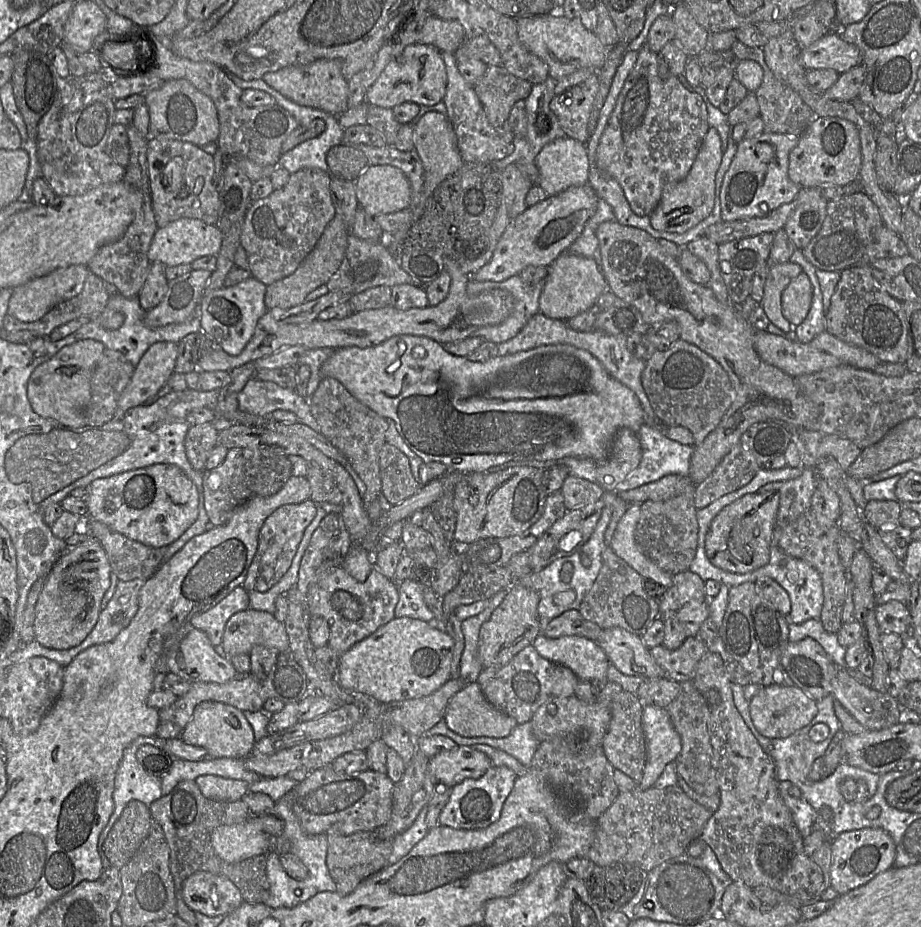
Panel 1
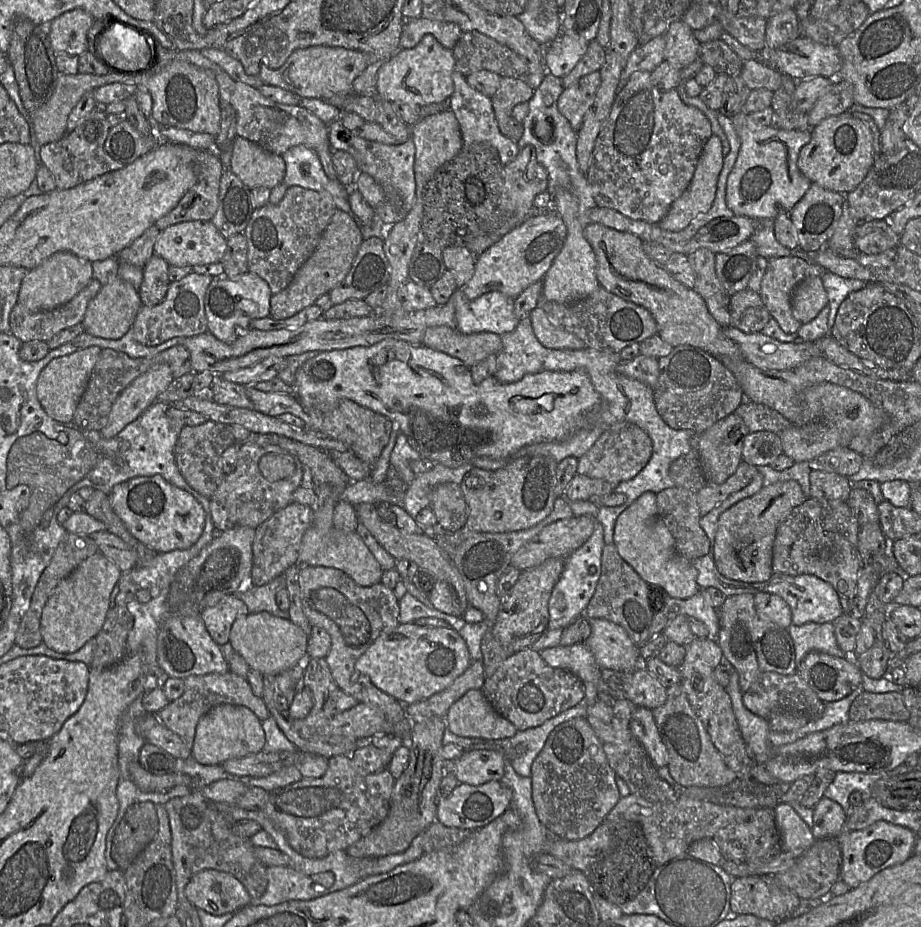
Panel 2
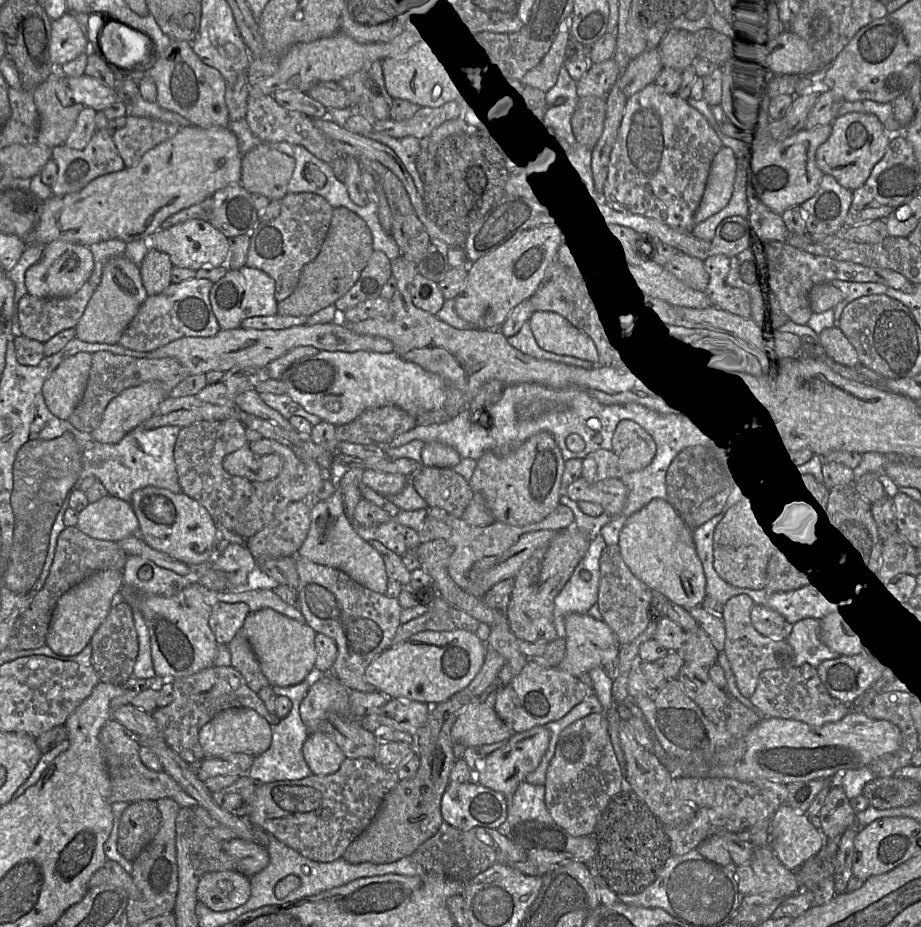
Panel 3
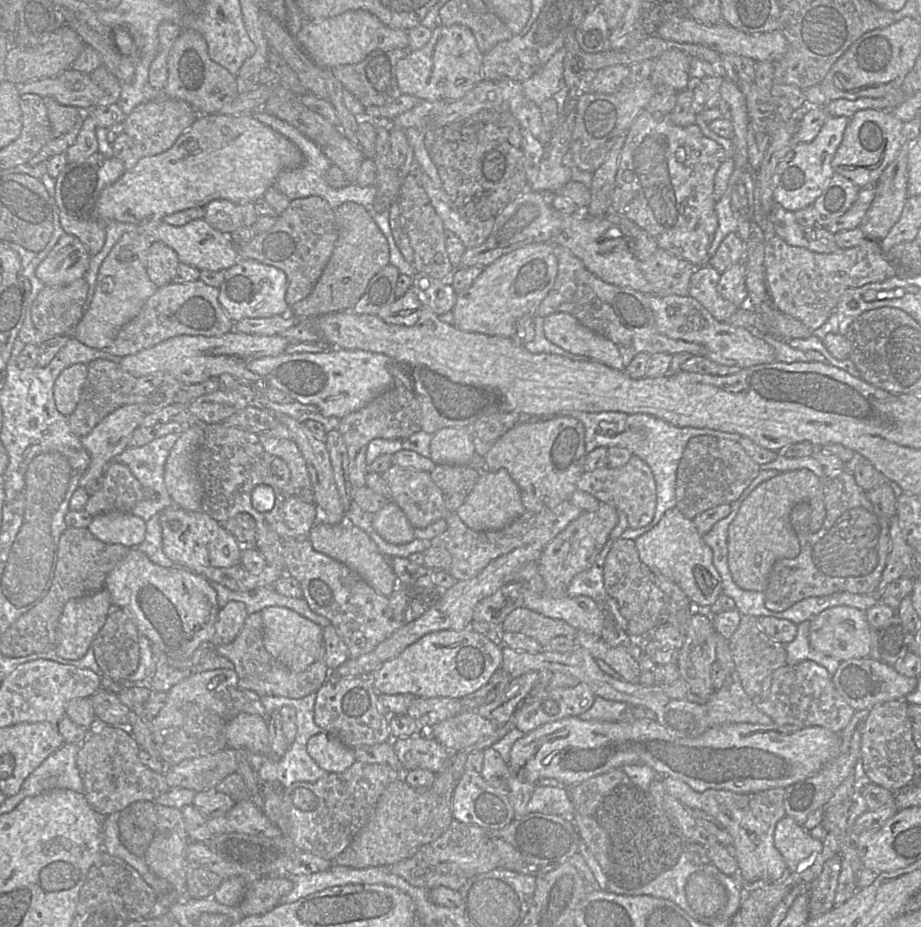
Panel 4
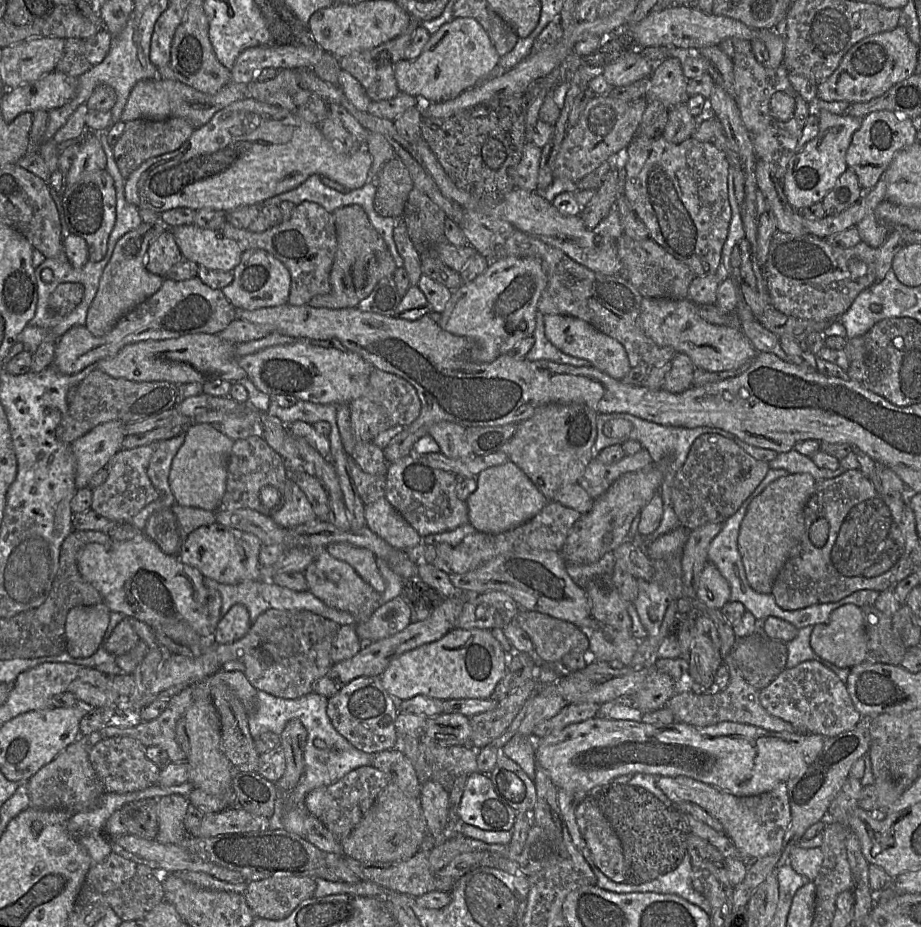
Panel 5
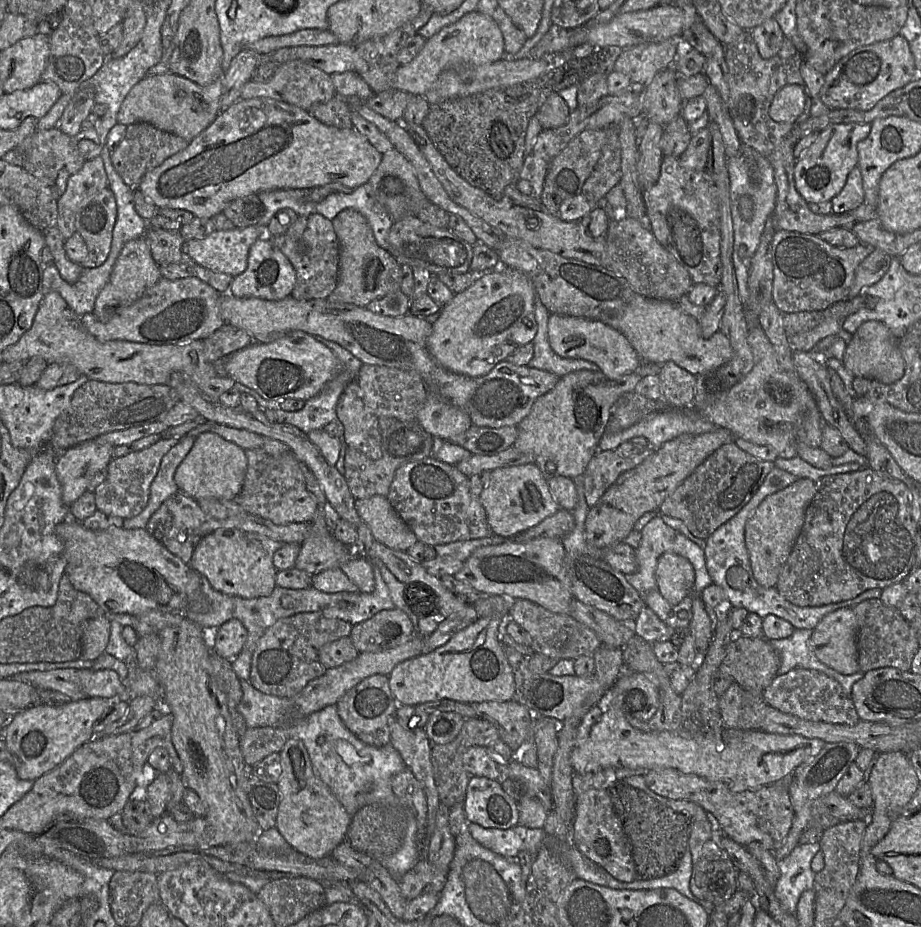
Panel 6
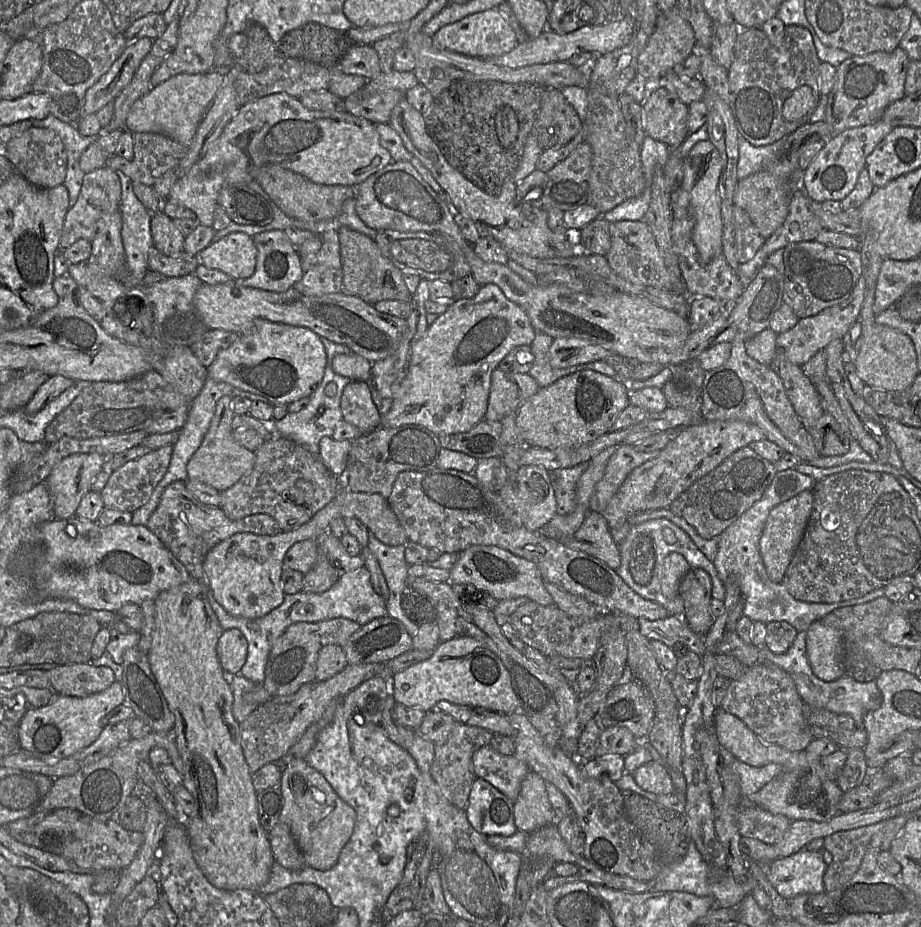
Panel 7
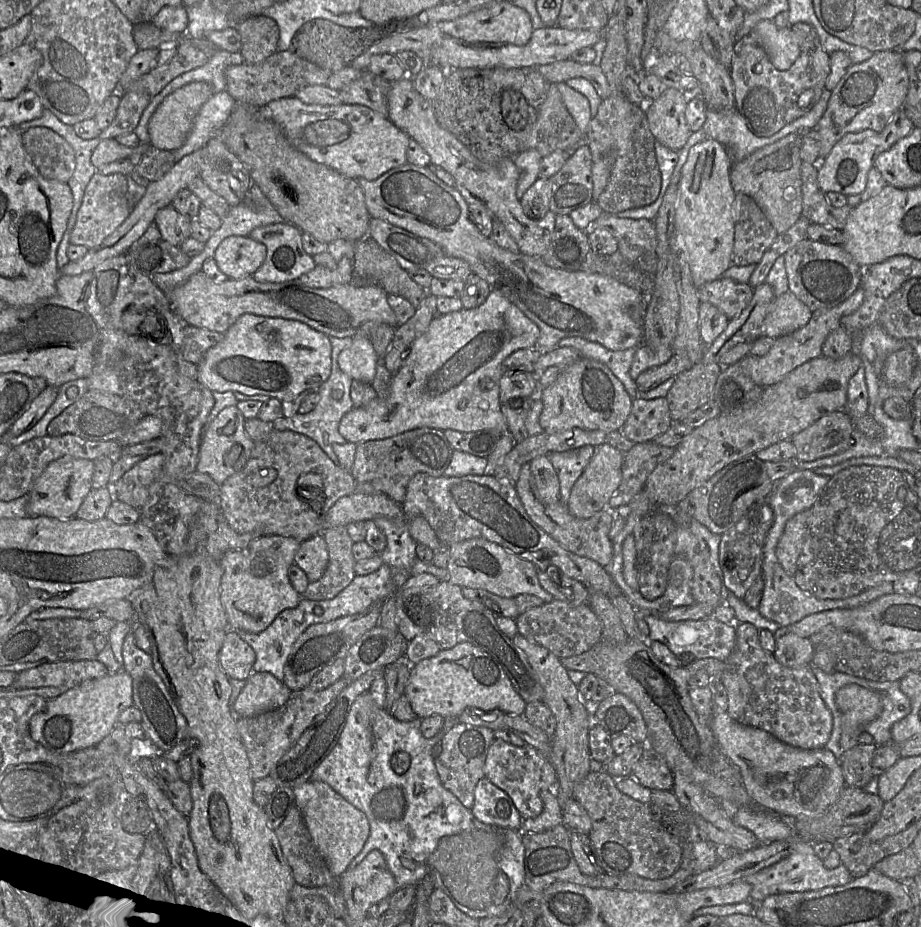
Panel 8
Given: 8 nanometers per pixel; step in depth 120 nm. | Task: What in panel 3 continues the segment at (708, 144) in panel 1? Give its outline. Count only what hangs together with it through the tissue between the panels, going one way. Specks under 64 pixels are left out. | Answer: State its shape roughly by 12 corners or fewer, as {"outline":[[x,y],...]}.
{"outline":[[722,146],[705,177],[694,225],[720,210],[735,170],[733,151]]}

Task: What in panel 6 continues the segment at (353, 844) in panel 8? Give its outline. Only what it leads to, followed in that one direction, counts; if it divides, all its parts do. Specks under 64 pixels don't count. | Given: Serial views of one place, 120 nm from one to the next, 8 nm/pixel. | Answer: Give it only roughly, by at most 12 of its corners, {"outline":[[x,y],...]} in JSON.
{"outline":[[302,741],[281,752],[276,828],[320,859],[351,815],[316,774]]}

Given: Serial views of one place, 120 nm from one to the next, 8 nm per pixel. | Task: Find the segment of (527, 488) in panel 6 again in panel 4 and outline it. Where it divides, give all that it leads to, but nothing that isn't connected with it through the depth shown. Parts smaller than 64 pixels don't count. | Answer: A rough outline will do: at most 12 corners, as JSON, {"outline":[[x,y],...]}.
{"outline":[[505,469],[480,473],[455,514],[471,530],[503,529],[525,512]]}

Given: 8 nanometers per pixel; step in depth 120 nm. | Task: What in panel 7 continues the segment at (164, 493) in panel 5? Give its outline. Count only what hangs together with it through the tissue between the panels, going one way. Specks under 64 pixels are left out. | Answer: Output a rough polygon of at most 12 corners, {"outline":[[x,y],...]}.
{"outline":[[207,377],[173,444],[167,472],[149,501],[132,513],[146,526],[164,490],[186,482],[187,464],[201,446],[217,402],[232,385]]}

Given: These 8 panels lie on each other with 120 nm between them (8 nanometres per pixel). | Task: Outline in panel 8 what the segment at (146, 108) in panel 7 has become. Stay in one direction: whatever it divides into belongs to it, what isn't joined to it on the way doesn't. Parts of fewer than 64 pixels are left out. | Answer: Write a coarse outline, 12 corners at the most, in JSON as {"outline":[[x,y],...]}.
{"outline":[[192,82],[166,96],[149,121],[147,144],[180,148],[214,93]]}

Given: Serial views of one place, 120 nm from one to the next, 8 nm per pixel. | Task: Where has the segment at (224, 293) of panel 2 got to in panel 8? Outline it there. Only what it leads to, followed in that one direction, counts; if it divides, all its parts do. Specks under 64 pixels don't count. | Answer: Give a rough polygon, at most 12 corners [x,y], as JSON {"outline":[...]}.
{"outline":[[291,223],[253,230],[266,246],[258,282],[298,279],[317,265]]}

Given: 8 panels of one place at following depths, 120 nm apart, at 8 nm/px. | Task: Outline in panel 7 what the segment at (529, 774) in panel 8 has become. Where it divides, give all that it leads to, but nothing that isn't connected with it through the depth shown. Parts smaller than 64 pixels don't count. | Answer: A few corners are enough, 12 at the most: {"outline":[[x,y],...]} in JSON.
{"outline":[[490,745],[472,762],[477,777],[512,801],[531,771]]}

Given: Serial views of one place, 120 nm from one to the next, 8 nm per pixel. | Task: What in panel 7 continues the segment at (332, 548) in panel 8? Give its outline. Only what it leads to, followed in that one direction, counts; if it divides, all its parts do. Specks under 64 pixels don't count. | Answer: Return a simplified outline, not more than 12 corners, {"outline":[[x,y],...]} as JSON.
{"outline":[[318,548],[305,574],[303,592],[322,593],[340,578],[340,570]]}

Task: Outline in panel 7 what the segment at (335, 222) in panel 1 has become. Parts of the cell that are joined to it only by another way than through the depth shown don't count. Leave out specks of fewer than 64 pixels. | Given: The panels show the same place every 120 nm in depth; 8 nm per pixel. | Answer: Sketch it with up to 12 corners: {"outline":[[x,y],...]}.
{"outline":[[338,230],[341,292],[411,302],[402,271],[370,237]]}

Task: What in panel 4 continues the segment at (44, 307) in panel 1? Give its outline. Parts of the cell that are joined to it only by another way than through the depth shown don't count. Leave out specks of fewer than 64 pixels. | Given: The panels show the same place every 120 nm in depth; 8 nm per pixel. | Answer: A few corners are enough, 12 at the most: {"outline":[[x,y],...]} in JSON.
{"outline":[[63,234],[37,266],[45,286],[84,277],[91,255]]}

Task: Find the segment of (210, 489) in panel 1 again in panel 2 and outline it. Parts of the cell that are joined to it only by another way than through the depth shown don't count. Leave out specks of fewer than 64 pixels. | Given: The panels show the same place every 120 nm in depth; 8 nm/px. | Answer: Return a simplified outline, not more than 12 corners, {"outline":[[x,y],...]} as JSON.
{"outline":[[276,445],[240,446],[209,498],[216,530],[256,529],[293,502],[304,466],[269,481],[259,461]]}

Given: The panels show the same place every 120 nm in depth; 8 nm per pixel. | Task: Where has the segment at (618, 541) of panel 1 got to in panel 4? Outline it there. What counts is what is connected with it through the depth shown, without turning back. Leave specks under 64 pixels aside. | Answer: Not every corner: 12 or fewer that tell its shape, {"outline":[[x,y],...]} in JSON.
{"outline":[[677,507],[635,540],[642,564],[707,611],[713,551]]}

